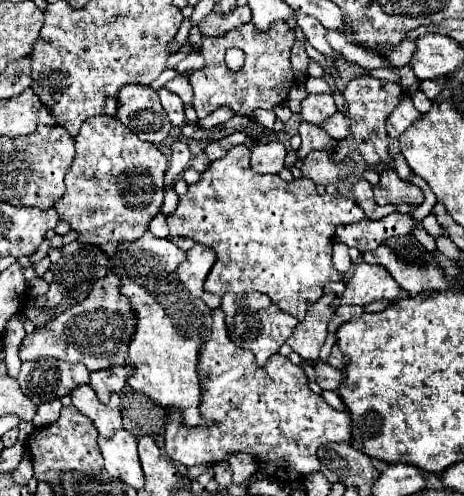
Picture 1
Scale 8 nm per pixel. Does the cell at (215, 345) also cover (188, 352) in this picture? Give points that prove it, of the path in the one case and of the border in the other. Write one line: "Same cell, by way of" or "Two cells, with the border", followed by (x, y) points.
Two cells, with the border (200, 406), (202, 387), (200, 374), (198, 374), (198, 358), (201, 345), (211, 334), (211, 309)

